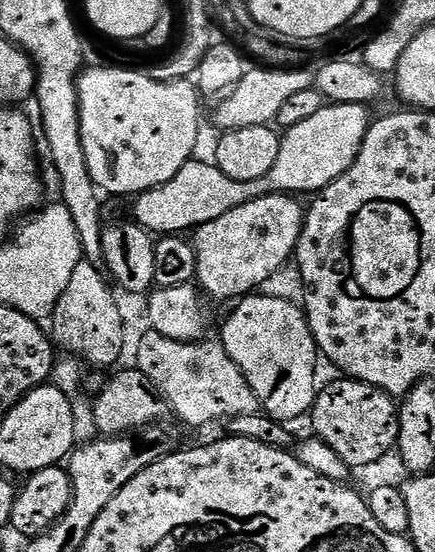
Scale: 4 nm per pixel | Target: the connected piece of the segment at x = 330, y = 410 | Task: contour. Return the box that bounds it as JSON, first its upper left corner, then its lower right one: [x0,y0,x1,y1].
[309,377,399,468]

